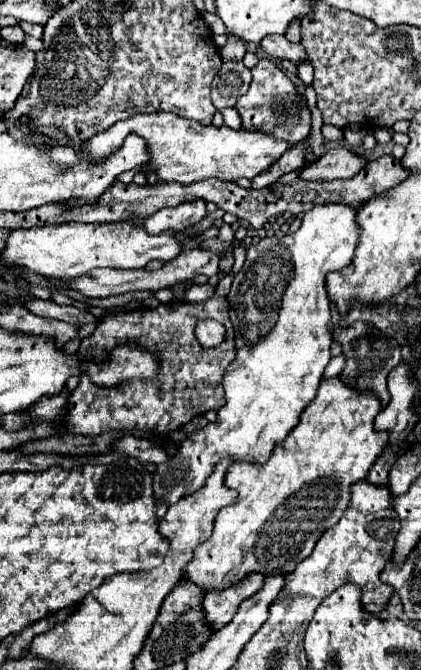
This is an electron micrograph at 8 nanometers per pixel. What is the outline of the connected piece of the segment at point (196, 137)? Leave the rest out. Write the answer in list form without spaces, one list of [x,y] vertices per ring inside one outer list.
[[[154,113],[154,115],[136,115],[132,119],[118,121],[112,125],[112,129],[98,133],[96,137],[90,137],[80,147],[70,149],[54,149],[50,155],[56,163],[74,163],[78,157],[78,151],[92,159],[102,159],[116,149],[120,149],[120,143],[124,143],[124,137],[128,133],[138,133],[148,141],[150,147],[150,165],[156,167],[156,173],[160,181],[176,181],[182,185],[190,185],[196,181],[204,181],[210,177],[222,179],[222,181],[238,181],[240,177],[252,179],[258,173],[266,171],[272,163],[276,163],[292,145],[284,139],[276,139],[272,135],[264,135],[260,131],[248,131],[248,129],[230,129],[226,125],[214,127],[214,125],[202,125],[198,121],[174,117],[172,113]]]

